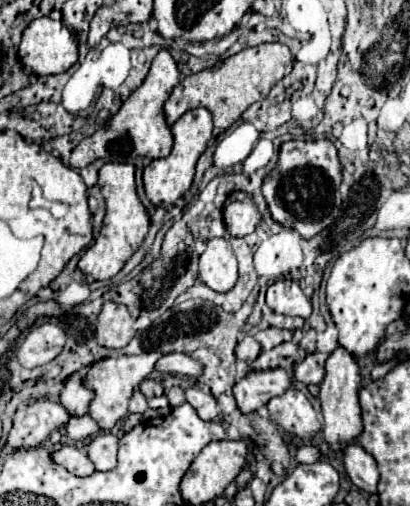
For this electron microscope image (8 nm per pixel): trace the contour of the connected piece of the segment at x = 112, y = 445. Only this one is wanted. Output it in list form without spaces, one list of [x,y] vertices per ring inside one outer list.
[[[103,432],[89,440],[87,456],[95,464],[95,470],[113,470],[117,466],[117,442],[119,438],[111,432]]]

